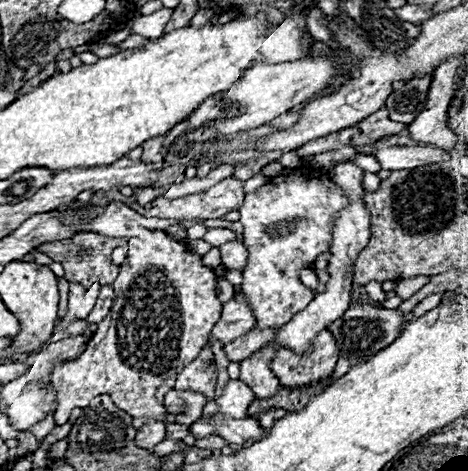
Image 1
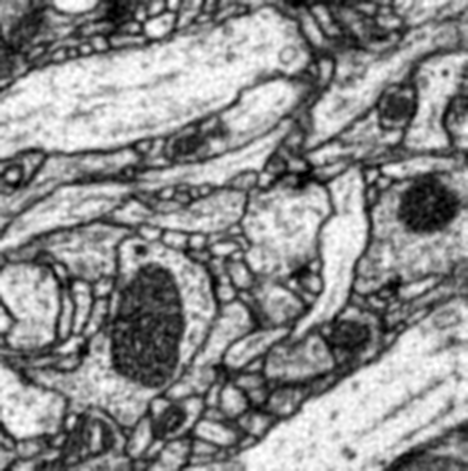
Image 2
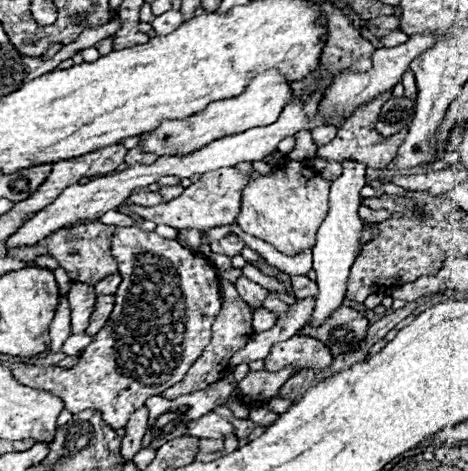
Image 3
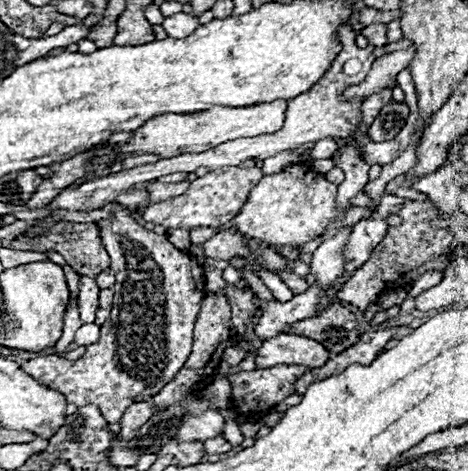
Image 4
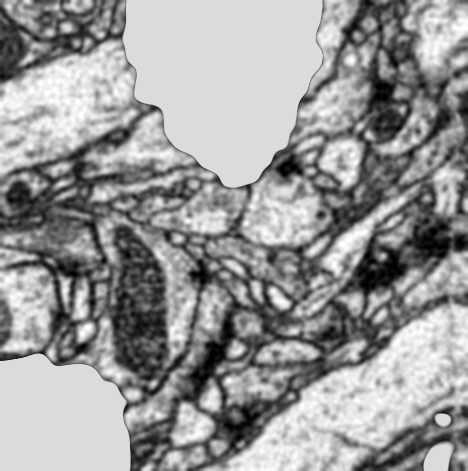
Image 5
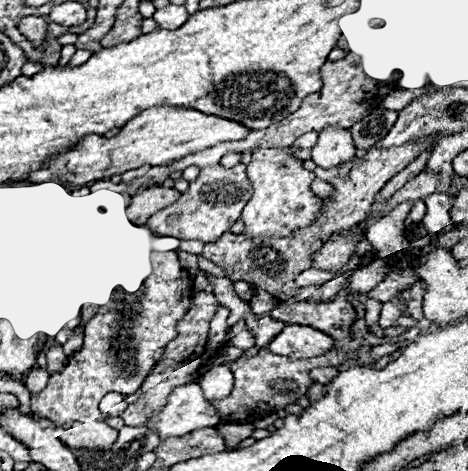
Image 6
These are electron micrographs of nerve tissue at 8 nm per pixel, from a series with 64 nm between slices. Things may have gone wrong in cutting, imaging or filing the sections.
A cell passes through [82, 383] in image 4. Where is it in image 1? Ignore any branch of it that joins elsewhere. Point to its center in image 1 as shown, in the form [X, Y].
[164, 302]

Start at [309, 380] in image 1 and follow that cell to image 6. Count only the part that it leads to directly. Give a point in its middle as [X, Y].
[298, 341]

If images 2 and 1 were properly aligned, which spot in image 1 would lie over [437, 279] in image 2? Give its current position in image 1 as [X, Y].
[440, 274]

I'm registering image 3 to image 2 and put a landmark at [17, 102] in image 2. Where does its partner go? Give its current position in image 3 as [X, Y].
[27, 110]

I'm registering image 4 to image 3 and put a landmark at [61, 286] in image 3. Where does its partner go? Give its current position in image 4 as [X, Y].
[69, 279]

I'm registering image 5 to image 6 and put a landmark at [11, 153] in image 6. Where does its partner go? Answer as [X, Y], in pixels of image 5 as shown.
[14, 146]

